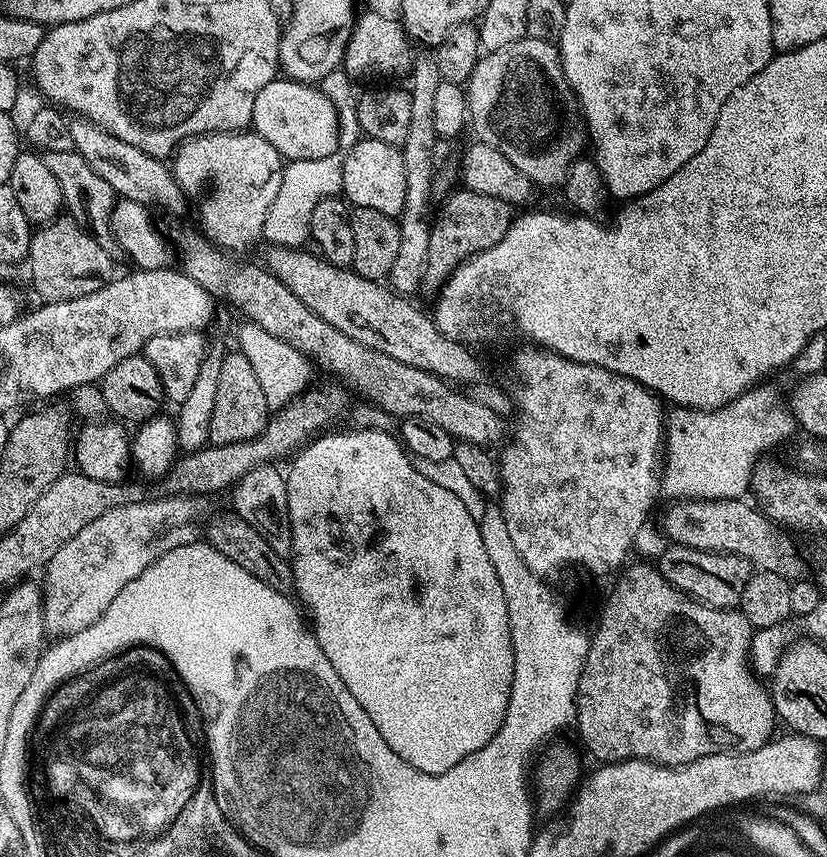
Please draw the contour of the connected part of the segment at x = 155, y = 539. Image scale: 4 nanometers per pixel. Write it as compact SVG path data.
M188 495L188 496L162 496L159 498L149 498L142 502L130 502L129 504L123 504L122 506L114 506L114 510L106 510L100 518L94 518L92 522L86 526L82 526L82 530L78 530L78 534L74 534L70 538L70 542L66 542L62 545L53 556L48 559L46 567L43 569L42 575L44 575L44 584L42 583L42 595L44 597L44 631L49 637L59 638L65 634L71 634L78 628L85 628L90 626L96 621L103 612L110 606L110 602L114 602L114 598L117 594L126 587L138 574L142 574L147 570L154 561L157 560L163 552L169 552L174 550L178 546L183 544L195 544L197 543L199 534L202 532L202 524L200 528L200 519L208 512L208 504L203 495Z

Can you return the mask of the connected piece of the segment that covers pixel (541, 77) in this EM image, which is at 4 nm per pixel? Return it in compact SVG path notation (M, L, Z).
M525 38L514 42L510 46L506 46L497 52L489 52L481 55L478 66L474 66L474 74L468 79L466 85L468 94L468 118L470 121L471 131L476 131L475 139L486 146L494 146L494 150L502 150L502 154L506 154L506 158L510 158L510 162L514 162L514 166L518 166L518 170L522 170L522 174L526 174L526 178L530 178L533 185L544 188L552 188L563 185L568 167L577 160L581 155L580 147L586 144L586 129L580 114L580 103L577 102L576 96L572 92L570 82L566 82L566 74L564 67L560 61L559 47L550 40L533 40Z

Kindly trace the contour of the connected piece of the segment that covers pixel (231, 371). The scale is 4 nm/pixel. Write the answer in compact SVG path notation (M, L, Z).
M238 350L224 353L222 370L218 370L218 394L214 394L214 414L210 414L208 439L213 444L246 442L260 436L270 419L270 409L262 385L250 367L246 354Z

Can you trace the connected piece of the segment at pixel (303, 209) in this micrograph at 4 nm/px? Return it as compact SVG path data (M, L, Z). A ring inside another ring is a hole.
M337 154L313 160L290 160L284 165L282 186L278 186L278 195L266 214L263 239L269 245L278 248L298 248L309 243L310 214L314 206L328 196L339 197L342 192L343 155Z

